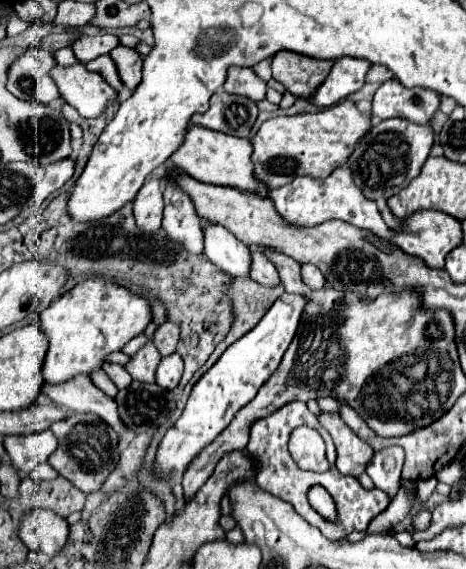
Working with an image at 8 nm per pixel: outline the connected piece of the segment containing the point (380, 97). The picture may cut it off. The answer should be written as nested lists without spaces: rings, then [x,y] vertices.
[[[397,79],[383,83],[373,99],[373,115],[379,119],[405,117],[425,125],[439,109],[439,95],[429,89],[407,89]]]

